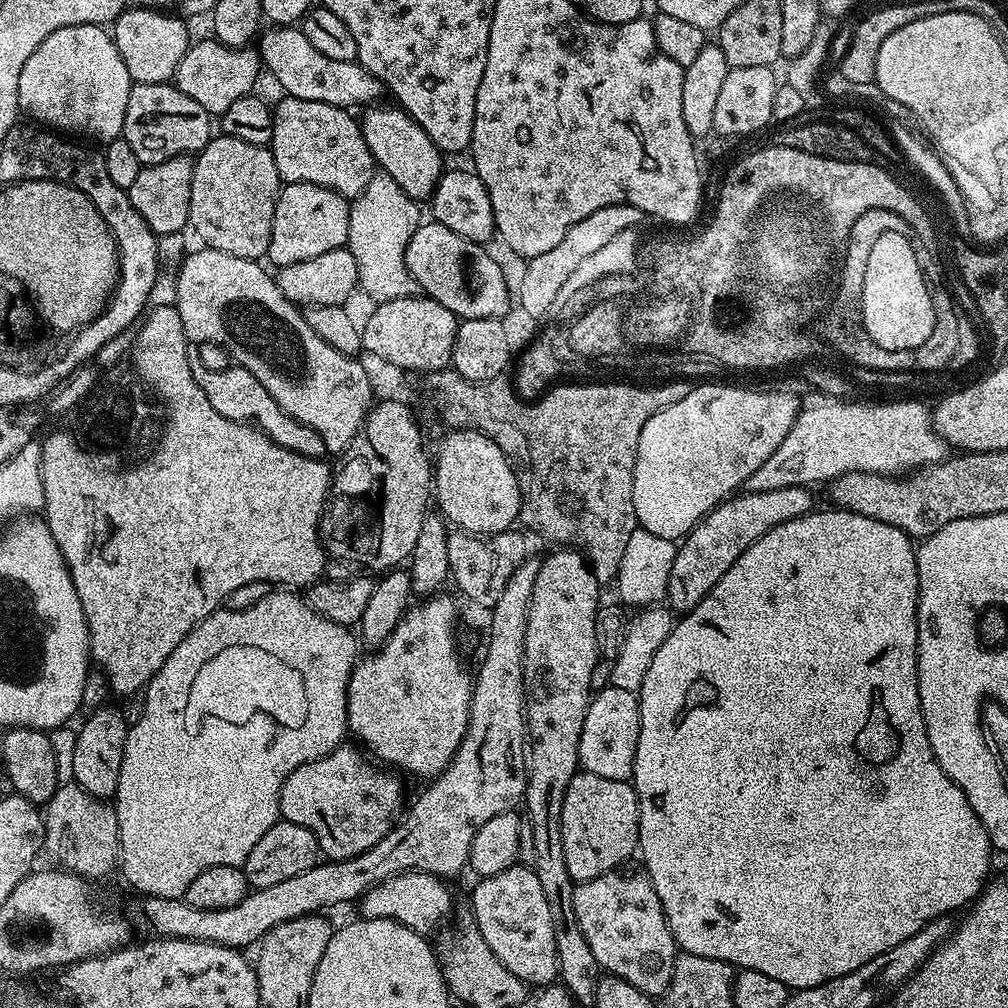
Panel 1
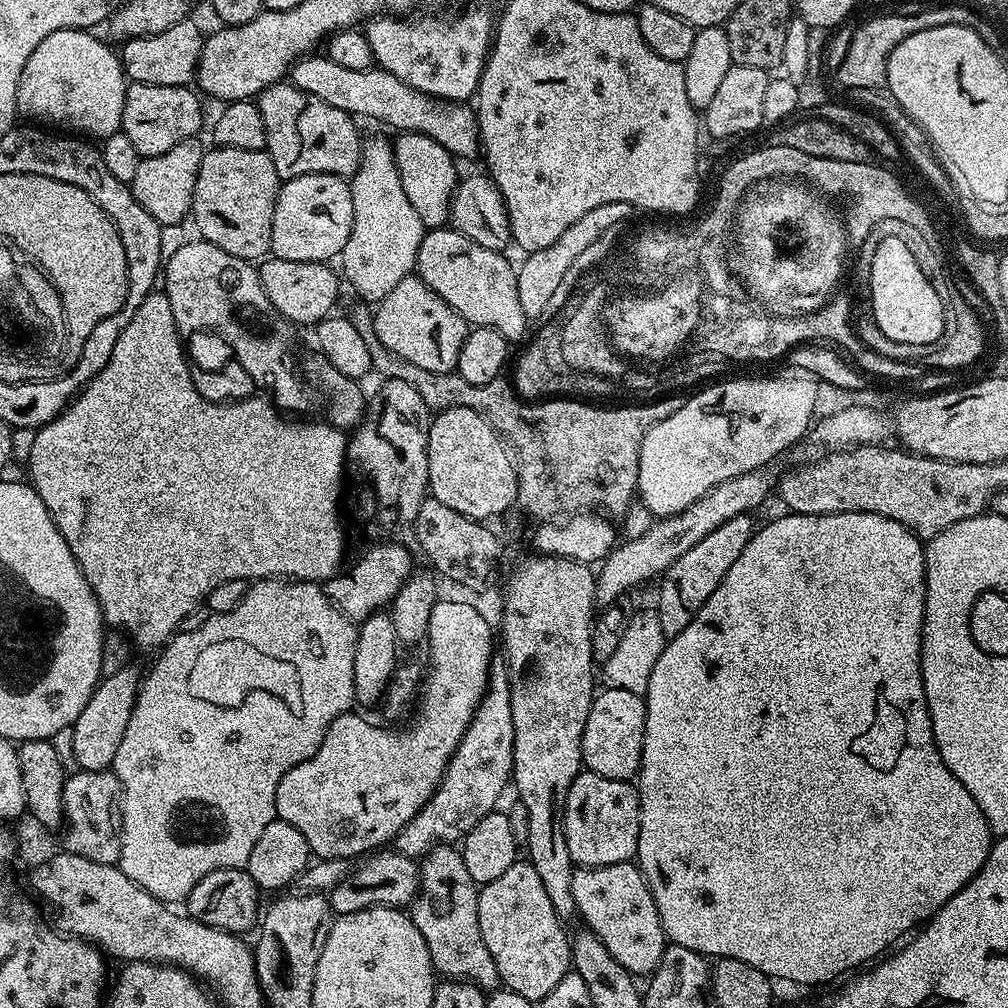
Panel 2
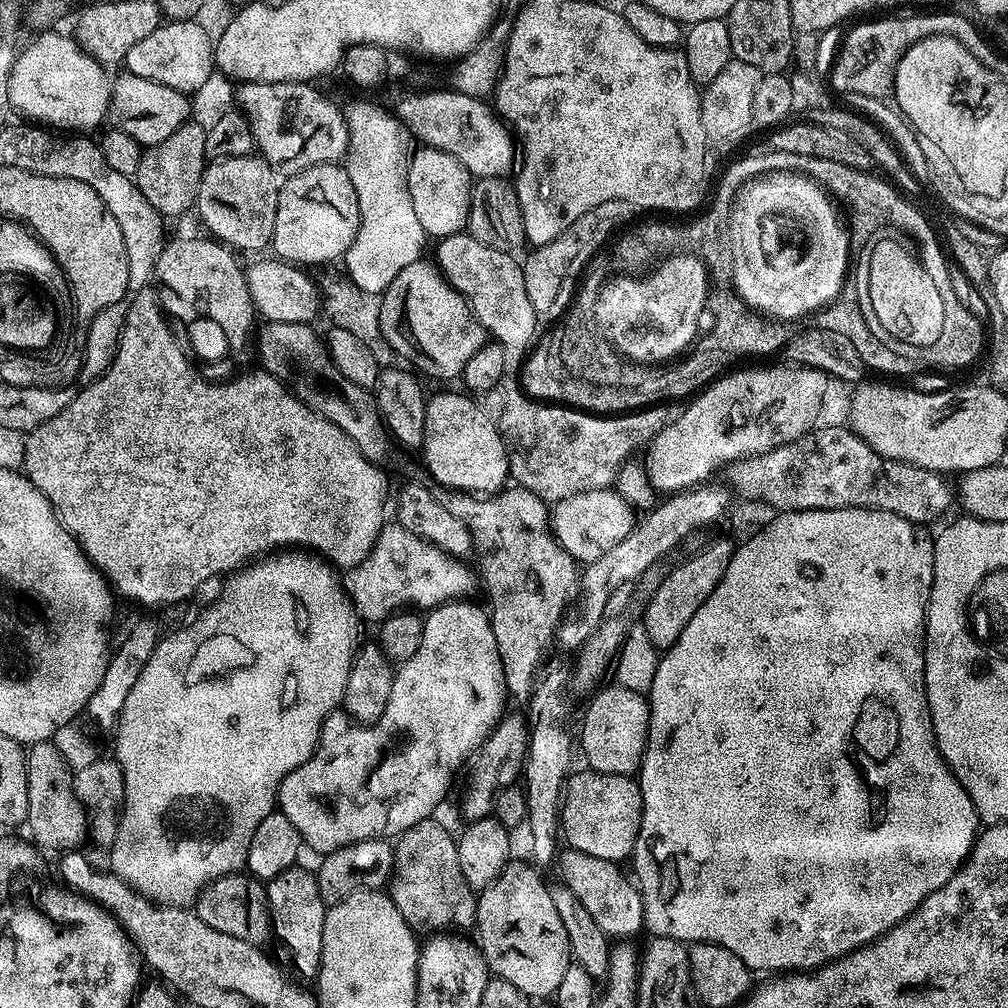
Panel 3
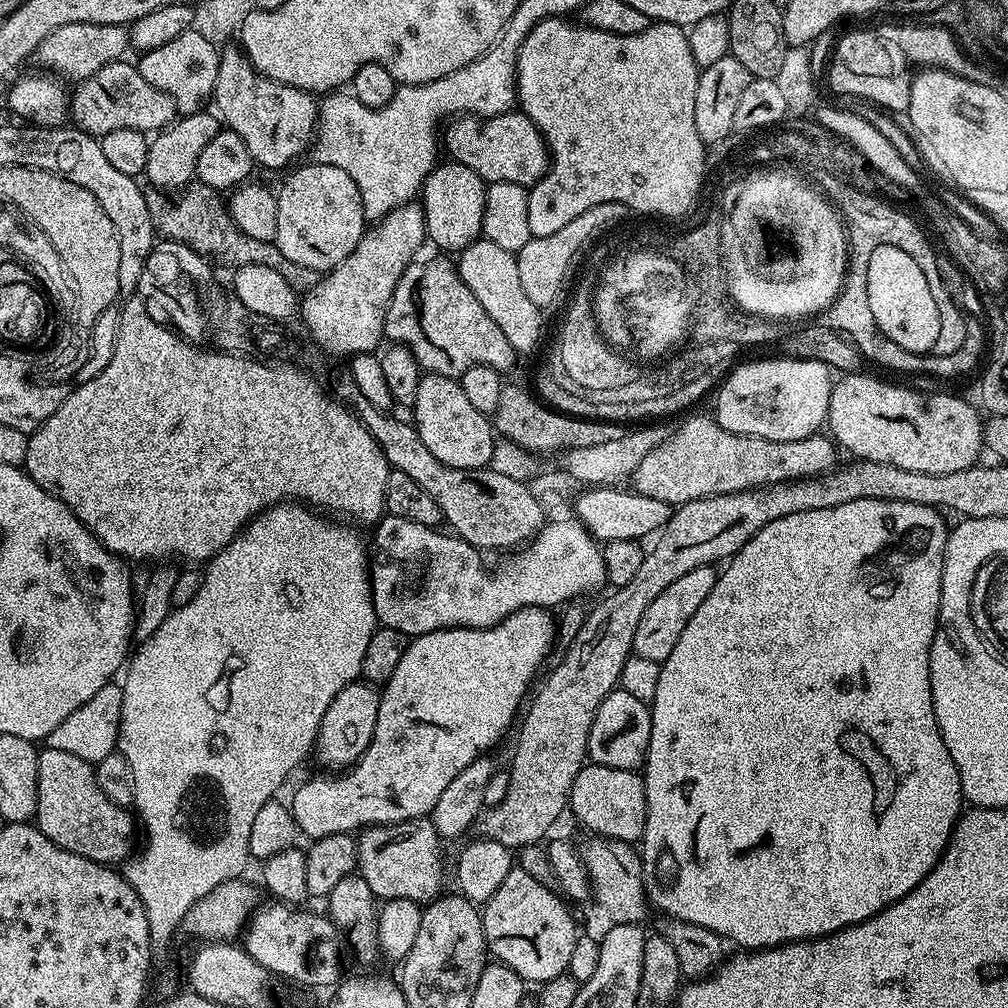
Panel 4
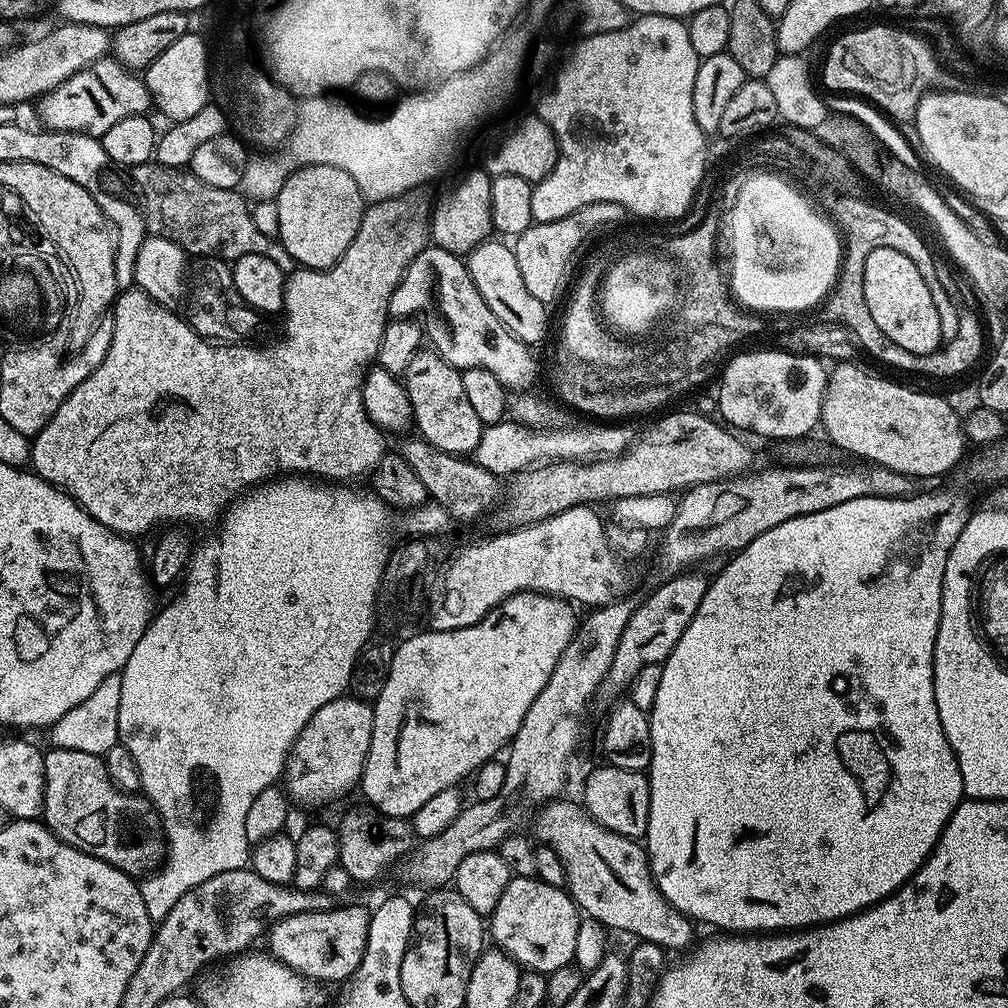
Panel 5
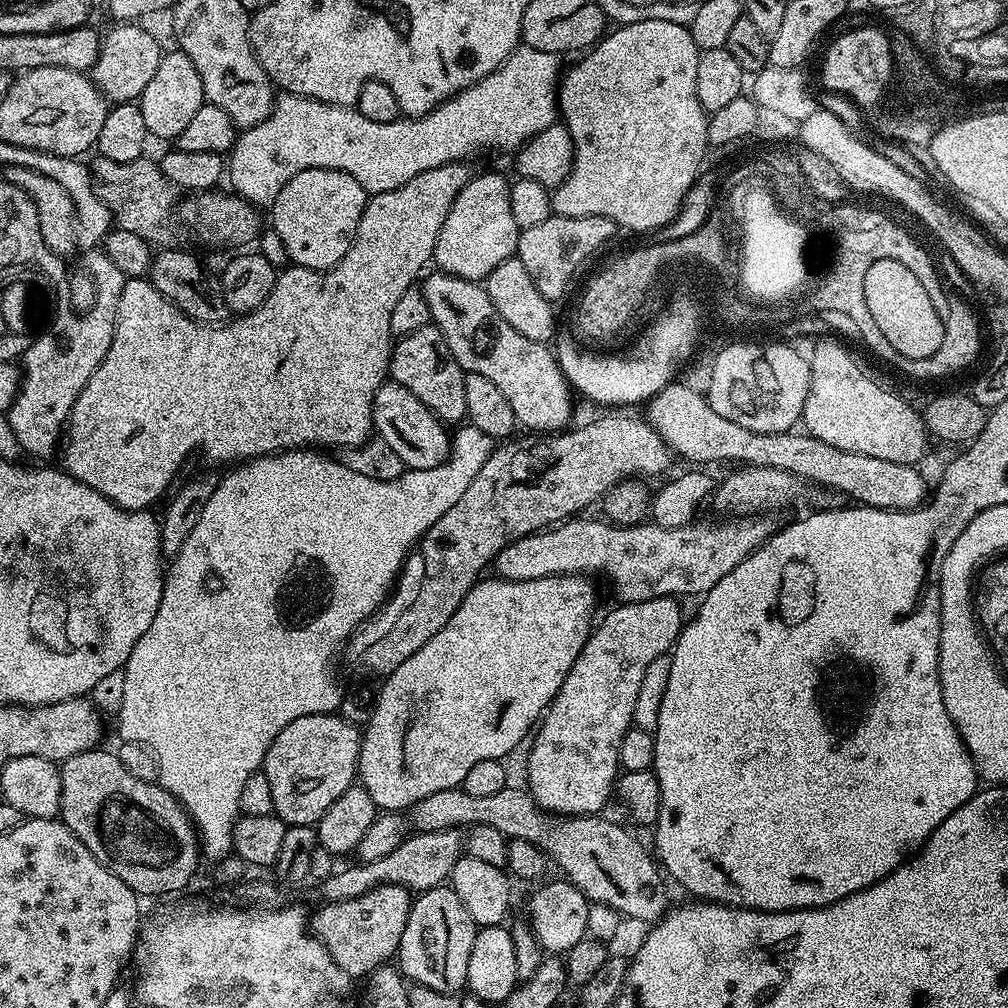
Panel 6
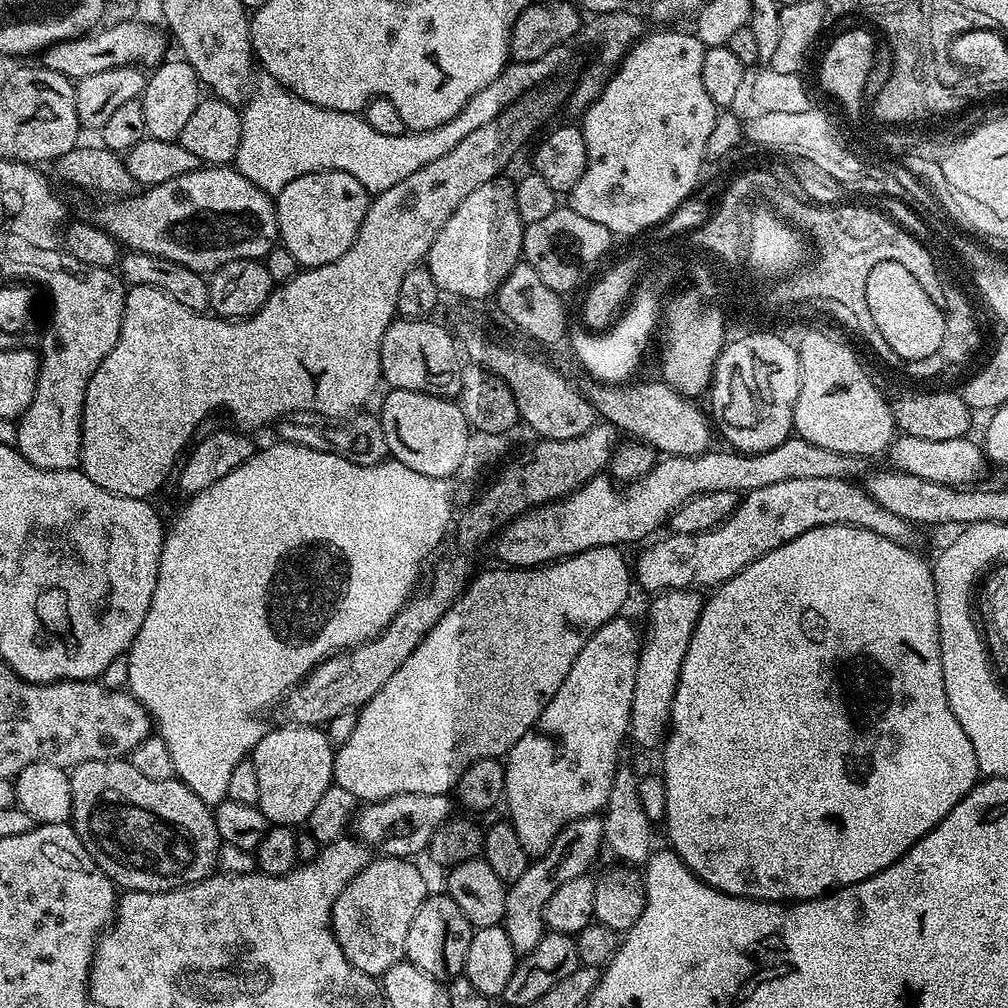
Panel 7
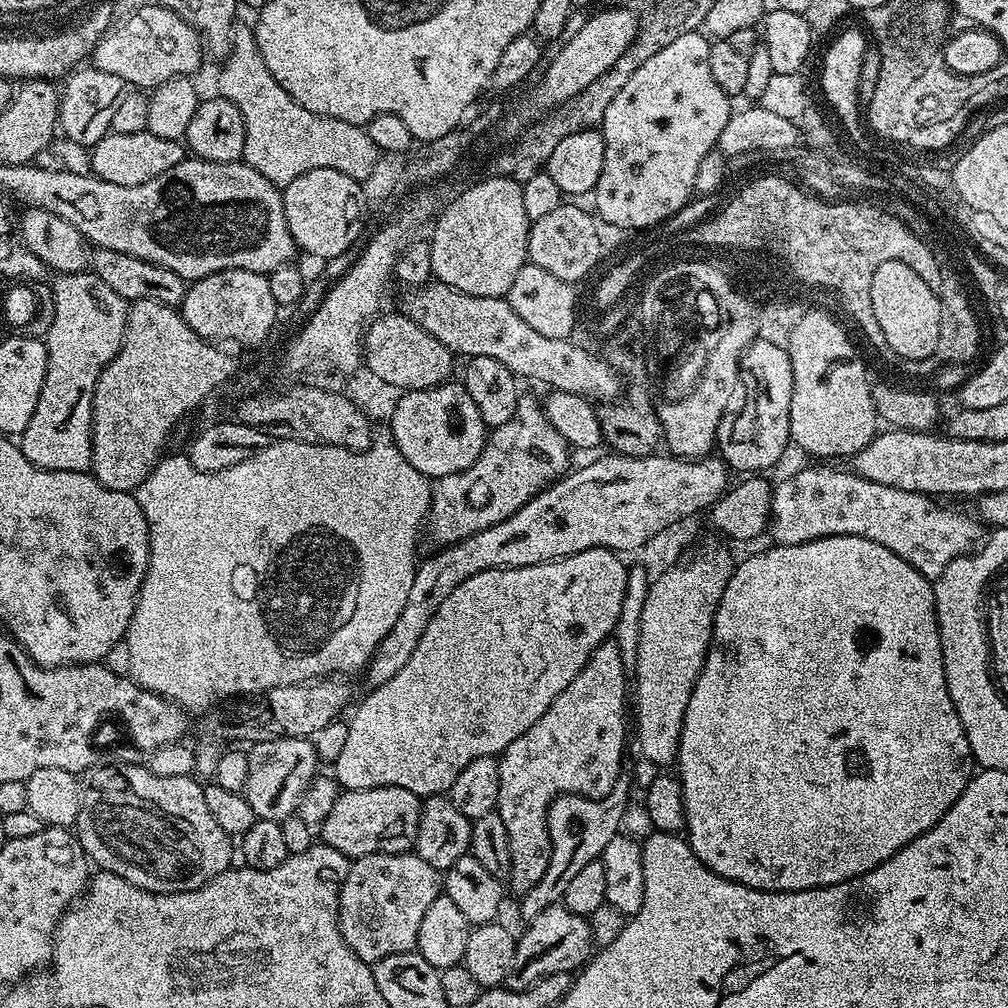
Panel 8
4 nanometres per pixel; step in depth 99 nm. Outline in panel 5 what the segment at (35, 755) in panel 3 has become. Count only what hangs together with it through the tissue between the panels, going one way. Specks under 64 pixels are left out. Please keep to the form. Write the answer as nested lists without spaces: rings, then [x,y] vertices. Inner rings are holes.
[[[55,746],[49,749],[44,752],[42,813],[43,823],[49,830],[62,842],[102,858],[133,878],[159,869],[166,856],[166,835],[160,814],[151,800],[140,792],[127,792],[115,784],[106,770],[103,756]]]

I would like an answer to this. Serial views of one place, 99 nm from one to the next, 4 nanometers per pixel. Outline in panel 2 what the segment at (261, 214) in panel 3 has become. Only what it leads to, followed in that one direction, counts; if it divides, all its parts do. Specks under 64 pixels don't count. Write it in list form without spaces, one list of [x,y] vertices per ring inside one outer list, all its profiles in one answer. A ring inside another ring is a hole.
[[[213,147],[205,151],[202,166],[198,166],[198,182],[194,182],[194,198],[190,220],[196,223],[199,239],[209,240],[214,246],[249,262],[259,261],[272,251],[272,227],[274,206],[282,181],[267,151],[238,150],[237,148]]]

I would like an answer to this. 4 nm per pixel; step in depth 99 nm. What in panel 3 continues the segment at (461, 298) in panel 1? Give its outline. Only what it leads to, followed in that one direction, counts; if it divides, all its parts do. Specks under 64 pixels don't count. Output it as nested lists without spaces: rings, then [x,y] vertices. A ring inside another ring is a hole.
[[[467,234],[446,236],[437,244],[440,245],[436,248],[435,263],[445,280],[468,301],[485,333],[504,347],[505,356],[527,357],[538,340],[538,314],[534,306],[530,306],[530,298],[526,295],[521,261],[515,260],[517,257],[513,253],[494,250]]]

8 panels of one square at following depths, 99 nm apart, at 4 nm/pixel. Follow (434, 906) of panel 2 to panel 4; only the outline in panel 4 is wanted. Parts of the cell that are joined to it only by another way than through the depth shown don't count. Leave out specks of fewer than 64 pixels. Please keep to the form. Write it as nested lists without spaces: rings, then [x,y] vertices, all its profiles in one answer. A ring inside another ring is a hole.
[[[431,819],[407,820],[401,824],[374,824],[359,833],[356,842],[358,875],[370,886],[377,901],[412,900],[424,906],[437,899],[444,888],[442,841]]]

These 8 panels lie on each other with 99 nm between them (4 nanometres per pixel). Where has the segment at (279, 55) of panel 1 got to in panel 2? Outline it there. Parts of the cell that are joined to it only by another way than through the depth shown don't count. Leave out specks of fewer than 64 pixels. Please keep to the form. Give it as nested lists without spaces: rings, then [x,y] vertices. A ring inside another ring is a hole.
[[[305,54],[292,65],[290,83],[306,94],[314,94],[314,98],[322,98],[330,106],[338,106],[338,110],[347,112],[353,118],[365,116],[368,120],[377,120],[380,124],[389,124],[397,133],[417,132],[426,134],[426,138],[434,138],[453,157],[472,156],[481,151],[480,125],[475,111],[464,102],[437,102],[431,96],[406,86],[394,74],[384,68],[373,66],[366,70],[350,70],[346,66],[338,66],[326,54]]]

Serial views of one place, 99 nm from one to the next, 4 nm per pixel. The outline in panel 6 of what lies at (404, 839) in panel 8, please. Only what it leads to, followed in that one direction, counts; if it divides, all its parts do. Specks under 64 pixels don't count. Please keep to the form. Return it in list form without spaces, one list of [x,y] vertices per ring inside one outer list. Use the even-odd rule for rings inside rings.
[[[509,786],[487,798],[474,798],[466,794],[463,787],[438,790],[438,794],[430,794],[430,798],[422,798],[412,805],[410,820],[417,833],[451,828],[464,830],[477,824],[502,830],[509,840],[530,842],[542,849],[555,867],[557,864],[564,871],[561,872],[563,879],[578,889],[589,902],[610,906],[621,917],[641,920],[645,926],[655,924],[669,911],[670,903],[664,893],[665,877],[653,853],[649,849],[647,852],[622,825],[603,820],[605,817],[600,814],[551,815],[536,805],[536,799],[530,792],[520,788]]]

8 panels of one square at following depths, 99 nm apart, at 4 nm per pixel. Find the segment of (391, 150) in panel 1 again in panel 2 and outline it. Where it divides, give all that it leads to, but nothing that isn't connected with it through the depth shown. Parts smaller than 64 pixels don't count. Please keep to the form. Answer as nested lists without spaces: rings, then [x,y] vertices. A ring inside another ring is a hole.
[[[402,132],[395,138],[397,140],[392,144],[392,153],[396,155],[398,178],[402,178],[402,190],[406,190],[410,206],[414,206],[418,218],[422,218],[425,229],[445,227],[450,220],[452,196],[456,193],[458,183],[457,161],[451,152],[434,142],[434,138],[426,138],[426,134]]]

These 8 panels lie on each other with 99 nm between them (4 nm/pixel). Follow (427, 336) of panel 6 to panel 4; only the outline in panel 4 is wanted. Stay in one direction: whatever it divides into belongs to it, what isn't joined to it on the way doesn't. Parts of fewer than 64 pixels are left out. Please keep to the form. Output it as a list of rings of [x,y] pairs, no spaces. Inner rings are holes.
[[[437,372],[421,375],[414,411],[416,411],[416,420],[414,419],[416,433],[422,438],[426,450],[430,450],[430,454],[434,454],[434,458],[438,458],[438,462],[451,468],[461,468],[467,472],[475,472],[478,468],[487,468],[491,465],[494,447],[493,421],[485,413],[474,410],[473,404],[466,399],[466,393],[462,391],[459,379],[440,376]]]

